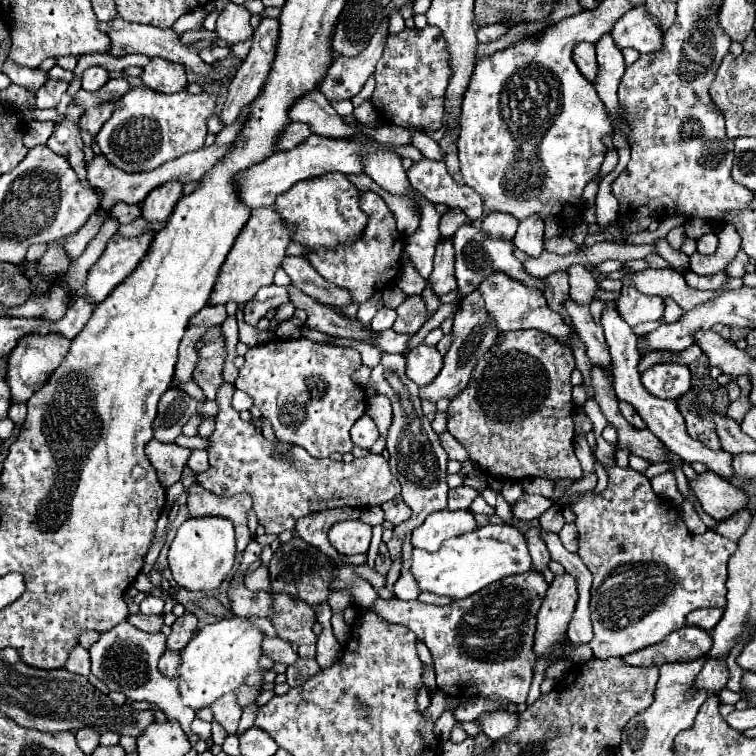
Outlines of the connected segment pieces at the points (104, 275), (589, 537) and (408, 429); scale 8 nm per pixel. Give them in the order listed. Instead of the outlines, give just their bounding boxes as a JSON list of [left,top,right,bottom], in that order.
[[86,232,154,302],[564,400,736,660],[368,354,448,560]]

